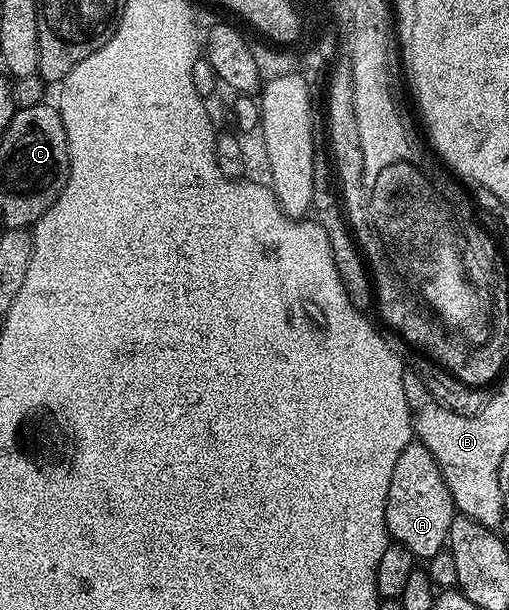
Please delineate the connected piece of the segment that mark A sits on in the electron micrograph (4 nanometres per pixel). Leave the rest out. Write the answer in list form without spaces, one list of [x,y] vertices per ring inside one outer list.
[[[418,441],[405,445],[405,449],[401,449],[401,457],[397,457],[397,466],[393,468],[389,497],[385,501],[388,536],[409,549],[416,560],[426,561],[448,546],[451,523],[456,514],[449,485],[445,485],[443,471],[433,453],[429,453],[429,449],[425,449],[425,445]]]

